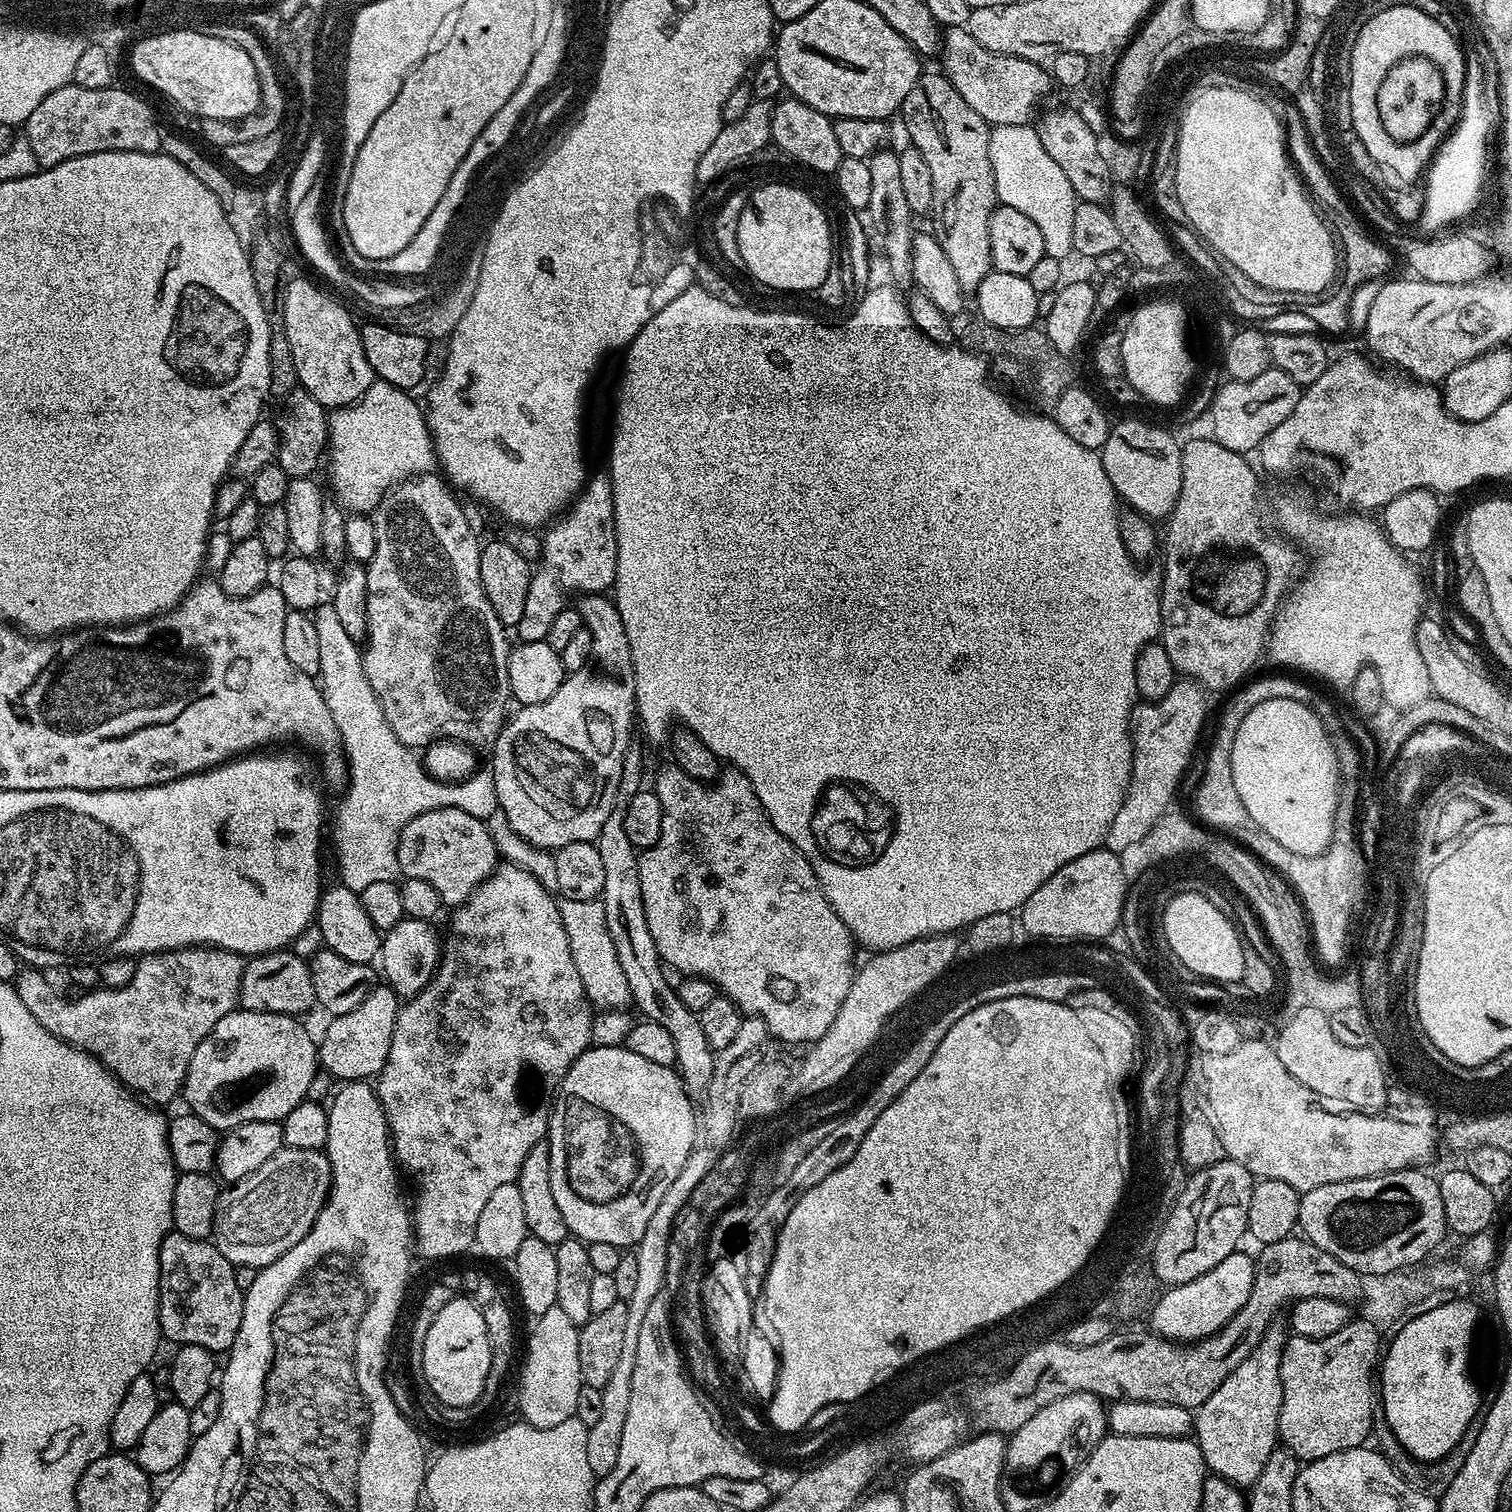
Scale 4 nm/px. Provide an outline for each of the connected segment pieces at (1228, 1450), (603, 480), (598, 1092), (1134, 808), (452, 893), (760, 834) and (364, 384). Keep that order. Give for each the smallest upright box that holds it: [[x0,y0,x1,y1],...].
[[1194,1326,1286,1490],[514,474,618,642],[546,1046,698,1250],[1104,678,1208,853],[398,808,498,910],[638,766,857,1046],[284,278,374,410]]

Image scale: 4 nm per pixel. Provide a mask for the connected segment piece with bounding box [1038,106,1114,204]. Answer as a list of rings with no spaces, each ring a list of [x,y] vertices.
[[[1071,107],[1052,108],[1046,112],[1039,117],[1041,120],[1040,124],[1038,123],[1040,141],[1042,146],[1046,146],[1046,154],[1050,154],[1050,158],[1054,158],[1054,162],[1058,162],[1058,167],[1066,173],[1066,179],[1076,191],[1077,201],[1085,204],[1104,204],[1112,195],[1114,177],[1098,150],[1096,133],[1086,126]]]

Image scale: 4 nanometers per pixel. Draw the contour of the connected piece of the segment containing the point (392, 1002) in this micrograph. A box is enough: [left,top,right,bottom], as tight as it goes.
[318,986,401,1082]

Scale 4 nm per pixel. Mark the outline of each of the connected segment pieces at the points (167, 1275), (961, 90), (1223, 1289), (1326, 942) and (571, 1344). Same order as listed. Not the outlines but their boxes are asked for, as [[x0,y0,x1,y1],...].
[[159,1232,244,1352],[943,27,1054,126],[1151,1250,1256,1342],[1196,675,1366,964],[520,1307,581,1428]]

